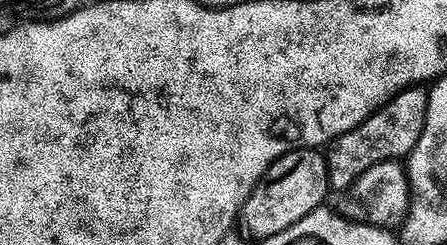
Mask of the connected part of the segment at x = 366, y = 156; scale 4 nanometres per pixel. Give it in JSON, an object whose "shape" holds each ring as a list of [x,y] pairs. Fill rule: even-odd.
{"shape":[[[418,91],[407,93],[407,104],[402,104],[401,97],[394,97],[389,103],[378,108],[360,126],[339,136],[325,151],[327,176],[346,190],[362,172],[372,168],[376,163],[390,162],[407,157],[421,129],[422,96]]]}

